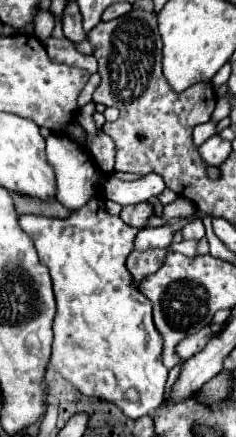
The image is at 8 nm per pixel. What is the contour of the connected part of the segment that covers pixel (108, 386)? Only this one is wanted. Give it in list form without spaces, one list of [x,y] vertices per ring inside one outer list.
[[[93,196],[85,206],[73,210],[67,218],[21,214],[19,226],[31,236],[39,252],[39,260],[49,268],[57,298],[57,316],[53,322],[55,342],[47,372],[57,372],[85,396],[113,402],[127,418],[135,420],[151,414],[163,402],[163,388],[169,372],[161,362],[163,340],[153,324],[151,302],[139,292],[131,272],[125,266],[139,230],[123,224],[119,216],[109,214],[103,196]]]

